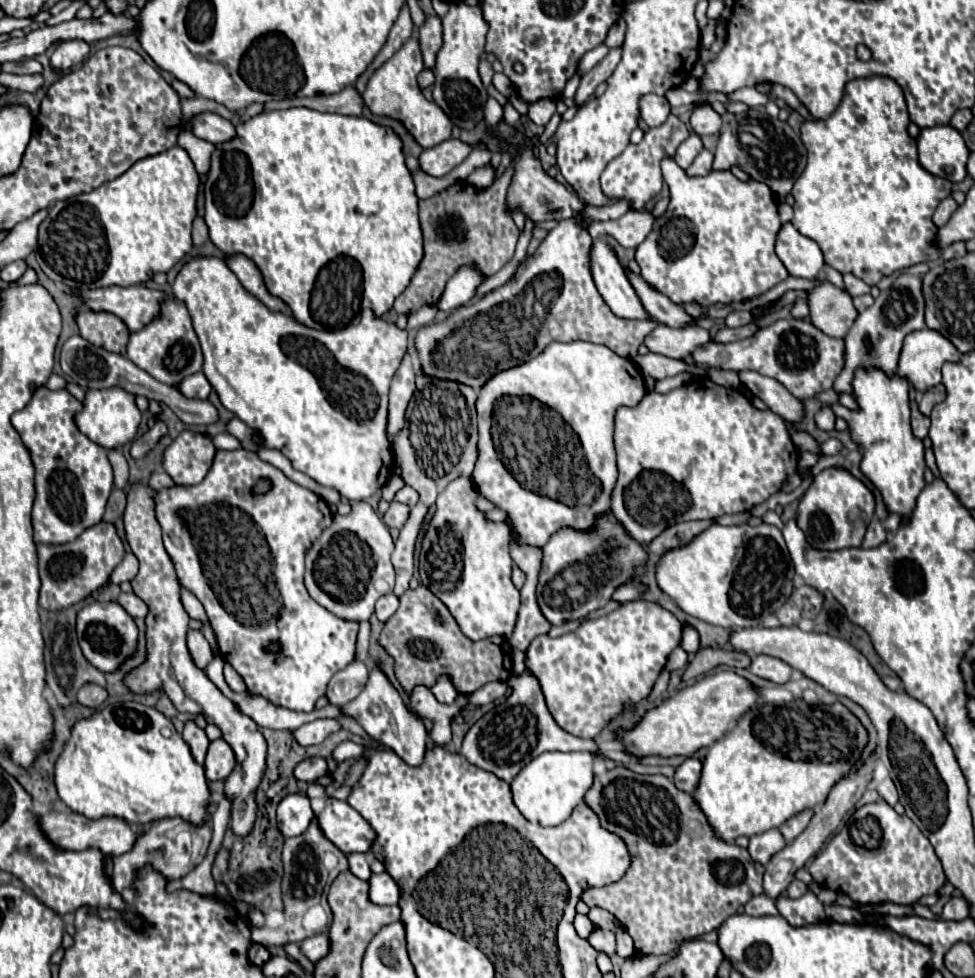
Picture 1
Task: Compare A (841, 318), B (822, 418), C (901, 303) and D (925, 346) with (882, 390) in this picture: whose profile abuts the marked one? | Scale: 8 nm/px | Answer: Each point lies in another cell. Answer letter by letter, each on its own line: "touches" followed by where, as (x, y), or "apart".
A: apart
B: touches (833, 412)
C: touches (868, 364)
D: touches (904, 377)

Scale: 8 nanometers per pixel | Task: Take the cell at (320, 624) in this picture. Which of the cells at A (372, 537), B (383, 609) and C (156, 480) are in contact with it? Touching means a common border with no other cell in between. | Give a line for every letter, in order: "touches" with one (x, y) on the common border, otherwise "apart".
A: touches (307, 588)
B: apart
C: touches (164, 487)

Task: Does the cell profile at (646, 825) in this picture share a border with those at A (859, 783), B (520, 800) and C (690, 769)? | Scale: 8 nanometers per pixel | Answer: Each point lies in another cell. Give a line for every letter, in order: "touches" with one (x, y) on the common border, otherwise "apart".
A: touches (762, 879)
B: touches (589, 788)
C: touches (679, 788)

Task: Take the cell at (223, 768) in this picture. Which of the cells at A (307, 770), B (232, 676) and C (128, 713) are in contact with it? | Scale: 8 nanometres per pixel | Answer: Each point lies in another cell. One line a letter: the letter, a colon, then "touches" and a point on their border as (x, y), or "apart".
A: apart
B: apart
C: touches (204, 773)

